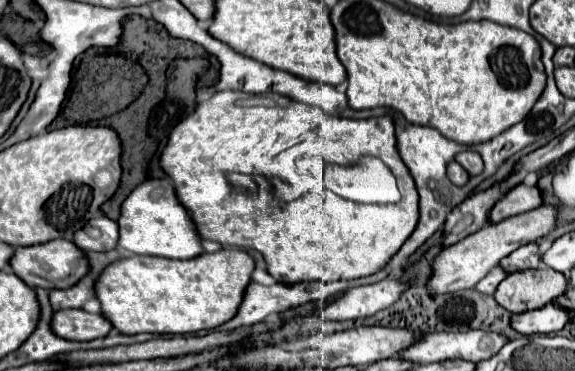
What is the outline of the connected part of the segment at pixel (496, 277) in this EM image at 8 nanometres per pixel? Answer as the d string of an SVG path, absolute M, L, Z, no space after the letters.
M494 268L490 274L486 274L478 284L476 284L476 292L480 292L480 294L492 294L494 290L496 290L496 286L500 284L500 280L502 278L506 278L506 272L504 270L500 270L500 268Z

